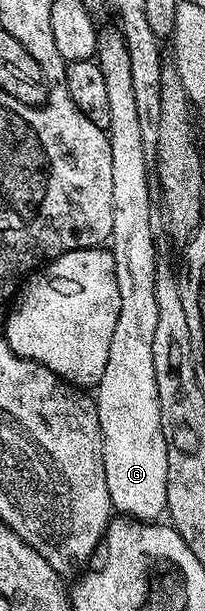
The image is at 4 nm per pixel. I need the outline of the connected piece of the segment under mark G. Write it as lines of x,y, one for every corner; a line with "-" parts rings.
119,30
99,32
94,59
100,64
102,77
106,77
106,93
110,100
110,125
106,129
110,141
110,161
114,161
112,202
114,225
110,250
114,257
114,273
118,277
120,298
118,325
114,325
114,337
110,340
110,357
106,361
106,373
102,373
100,386
94,391
104,442
106,489
113,508
121,516
137,521
156,521
165,514
168,502
166,501
166,437
162,437
162,417
158,413
158,381
154,377
154,328
158,325
158,303
154,301
154,281
158,252
156,252
156,235
152,232
154,189
150,184
150,156
142,145
142,125
138,125
138,109
134,109
134,85
130,85
130,53
124,46
124,36

